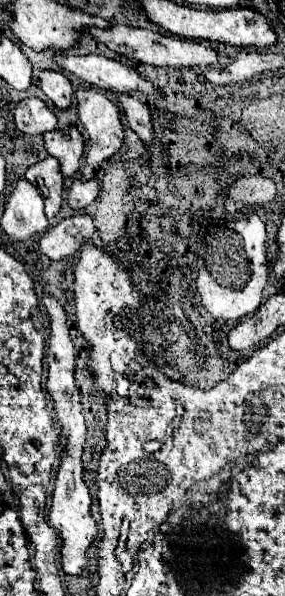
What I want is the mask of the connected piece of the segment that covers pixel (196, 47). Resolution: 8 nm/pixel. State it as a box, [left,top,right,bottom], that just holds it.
[88,25,218,69]

